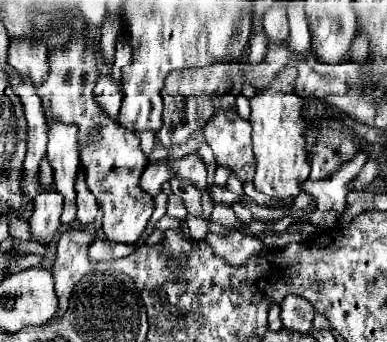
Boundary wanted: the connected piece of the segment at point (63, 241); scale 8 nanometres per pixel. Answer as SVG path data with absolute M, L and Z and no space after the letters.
M68 229L58 239L56 263L52 269L56 295L60 303L56 317L62 317L62 313L68 309L68 299L76 283L94 269L94 261L90 261L86 253L92 241L94 241L94 235L90 235L84 229Z

